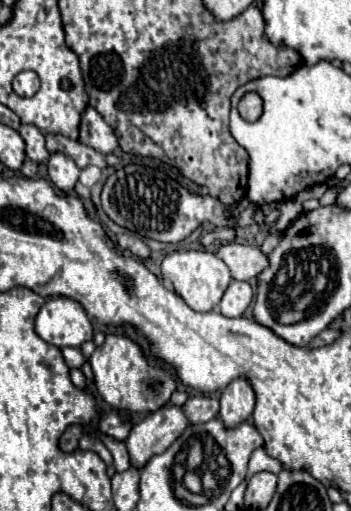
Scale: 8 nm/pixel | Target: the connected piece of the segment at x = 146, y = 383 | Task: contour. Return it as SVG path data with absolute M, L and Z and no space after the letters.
M106 334L104 344L94 350L88 362L94 370L94 386L98 394L112 408L130 412L156 412L176 392L176 380L172 370L164 366L150 366L142 348L122 334Z

